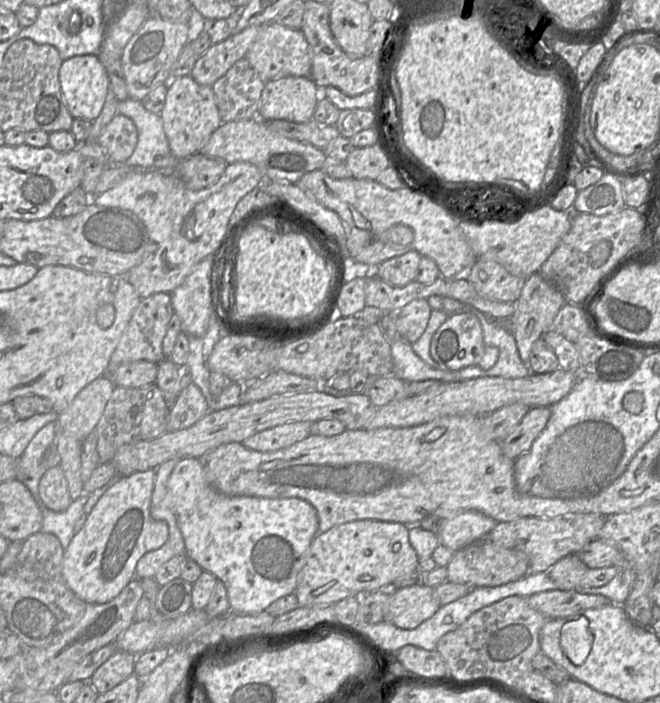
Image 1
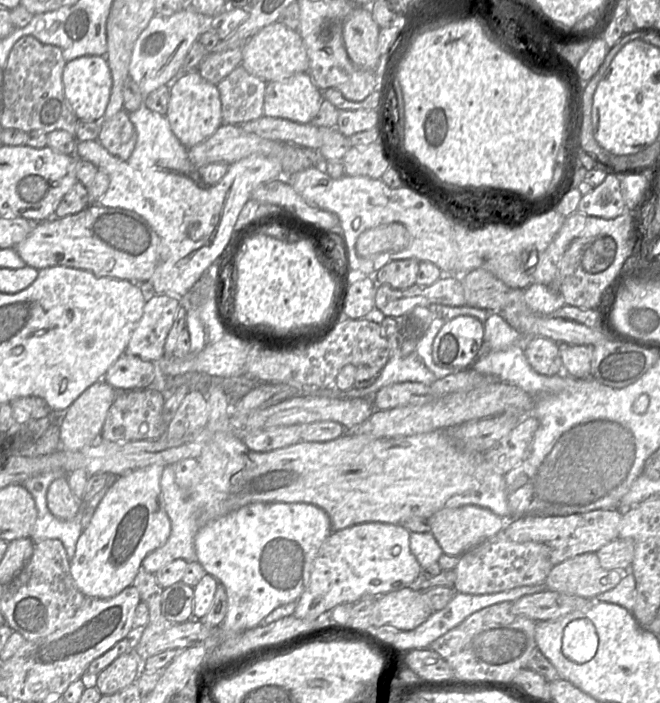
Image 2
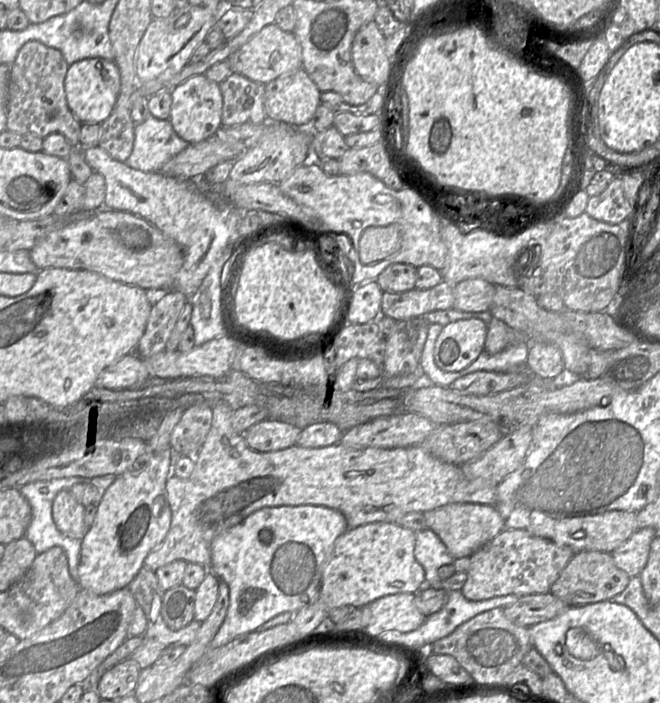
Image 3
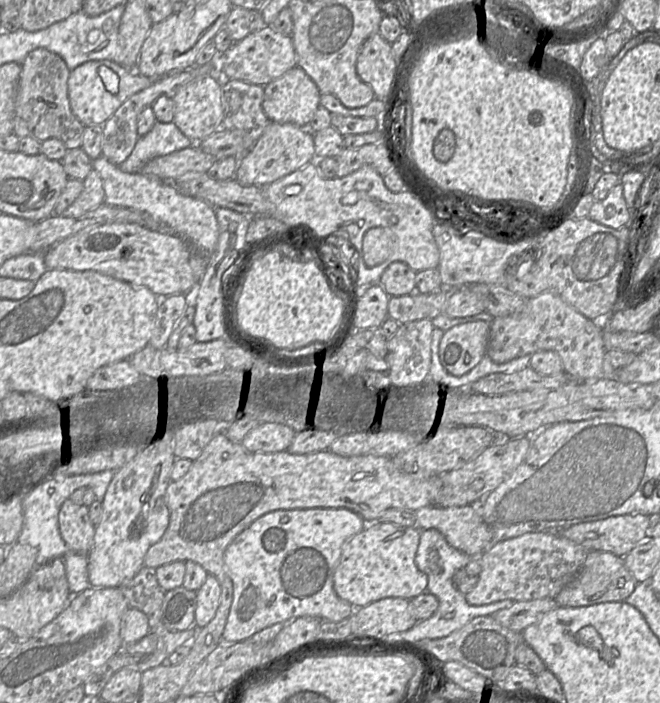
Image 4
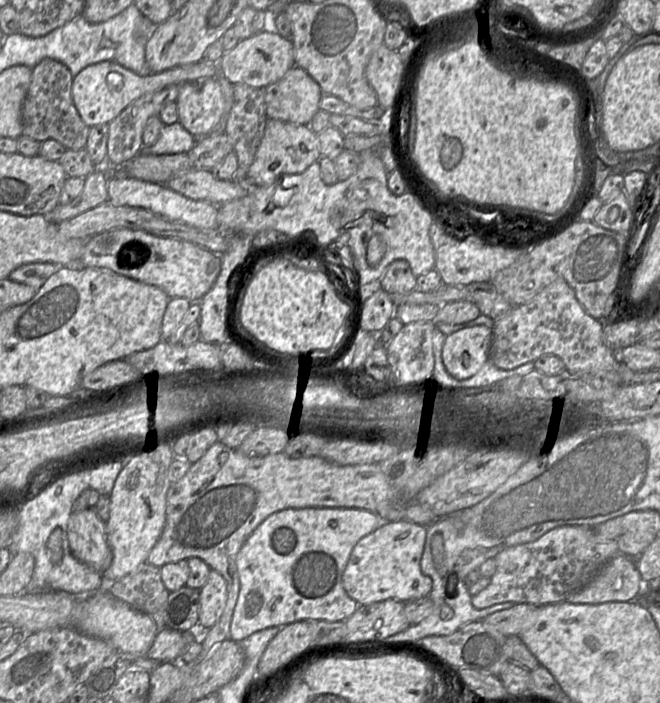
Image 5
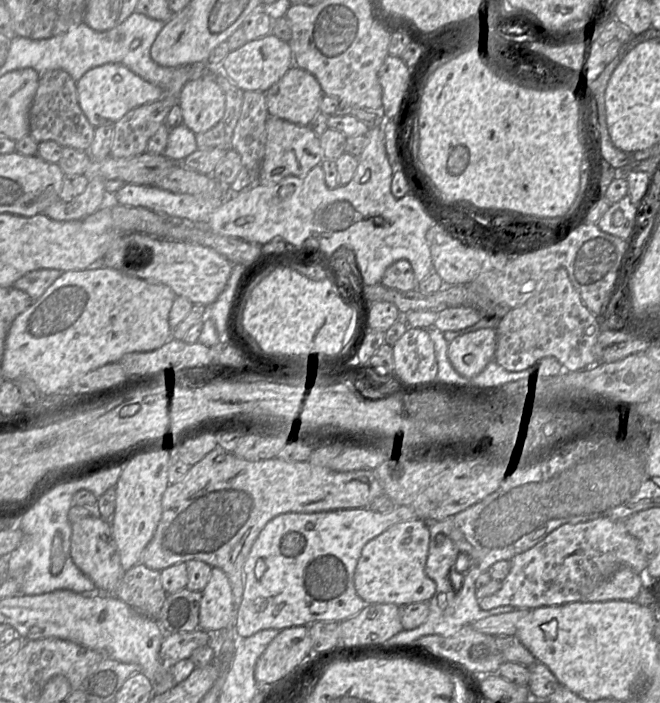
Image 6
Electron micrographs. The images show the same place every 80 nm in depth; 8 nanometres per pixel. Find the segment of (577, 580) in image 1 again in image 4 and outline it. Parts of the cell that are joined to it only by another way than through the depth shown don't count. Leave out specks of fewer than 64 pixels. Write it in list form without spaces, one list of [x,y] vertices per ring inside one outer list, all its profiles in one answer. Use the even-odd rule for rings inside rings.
[[[590,551],[578,575],[554,598],[558,607],[585,607],[605,602],[625,601],[637,585],[623,557],[604,551]]]

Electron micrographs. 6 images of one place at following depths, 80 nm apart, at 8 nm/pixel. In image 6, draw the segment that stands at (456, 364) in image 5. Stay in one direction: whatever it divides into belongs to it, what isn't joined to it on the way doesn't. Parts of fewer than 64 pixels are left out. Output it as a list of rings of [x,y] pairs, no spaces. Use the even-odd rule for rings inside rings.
[[[496,327],[481,328],[460,335],[449,342],[447,356],[461,376],[472,378],[494,359],[496,348]]]

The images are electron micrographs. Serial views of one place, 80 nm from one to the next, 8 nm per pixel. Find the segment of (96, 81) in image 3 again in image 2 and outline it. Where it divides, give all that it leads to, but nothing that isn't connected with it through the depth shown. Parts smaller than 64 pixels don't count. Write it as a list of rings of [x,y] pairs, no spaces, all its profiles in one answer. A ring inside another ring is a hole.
[[[83,56],[67,62],[62,82],[65,98],[75,116],[85,122],[101,122],[112,88],[111,70],[105,56]]]

